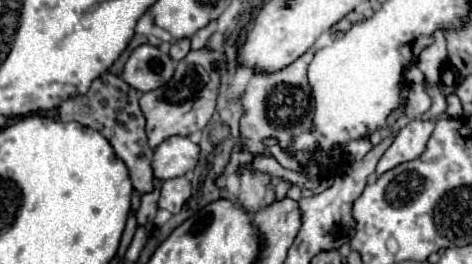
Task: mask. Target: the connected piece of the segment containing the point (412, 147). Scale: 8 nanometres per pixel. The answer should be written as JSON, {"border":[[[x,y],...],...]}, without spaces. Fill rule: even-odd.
{"border":[[[412,120],[408,122],[394,138],[394,142],[390,144],[390,148],[384,152],[384,156],[378,160],[376,166],[376,174],[384,174],[386,170],[398,166],[400,162],[408,162],[418,158],[424,148],[426,148],[426,140],[430,138],[434,130],[434,120]]]}

